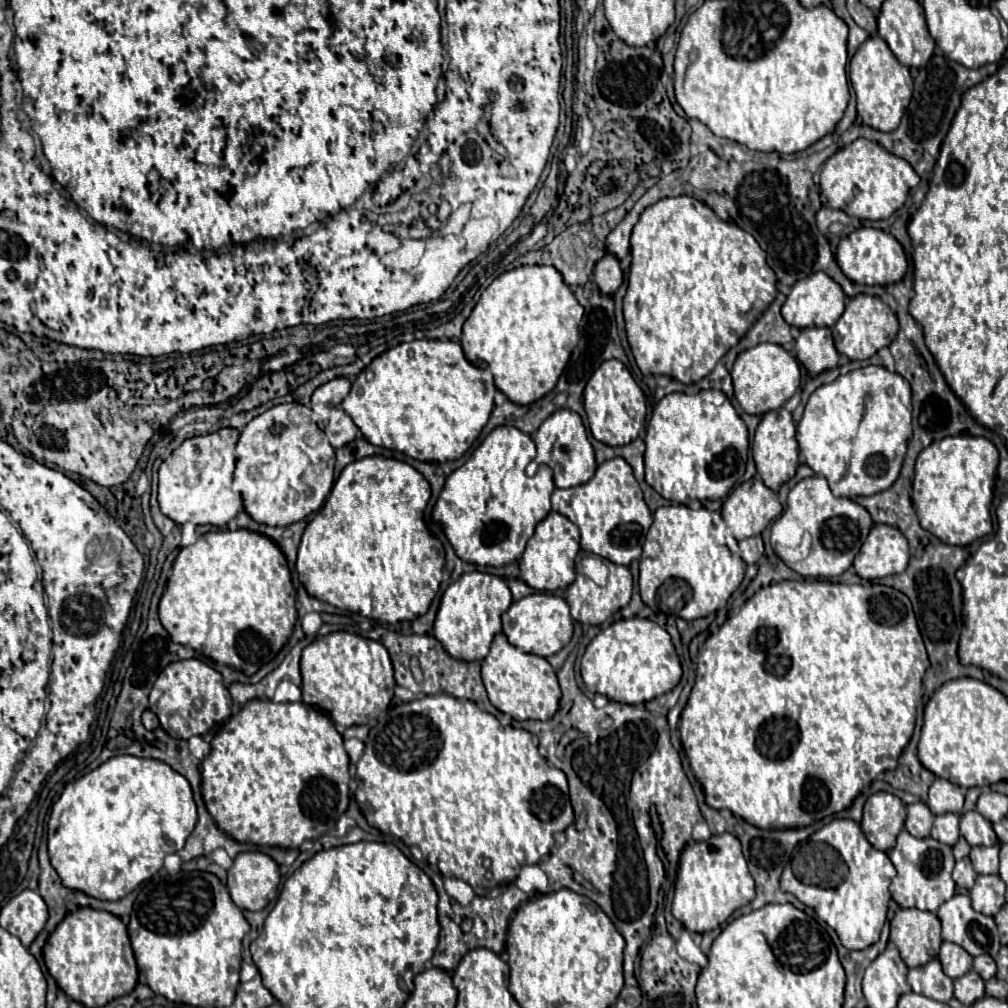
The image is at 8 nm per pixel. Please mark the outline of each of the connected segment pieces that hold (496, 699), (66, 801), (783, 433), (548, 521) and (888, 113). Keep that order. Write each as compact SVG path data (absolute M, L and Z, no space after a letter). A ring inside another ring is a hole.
M496 634L490 646L490 654L482 660L482 680L492 706L518 722L550 720L558 710L562 692L554 668L548 664L546 658L514 648L504 634Z
M114 756L90 774L68 784L60 800L52 806L48 820L48 854L62 884L70 890L80 890L98 900L116 902L128 896L140 882L154 876L166 854L184 848L186 838L196 826L196 804L192 790L182 774L176 774L168 764L152 758Z
M778 408L778 410L770 410L762 416L756 434L754 434L754 442L752 442L752 456L756 462L756 470L762 478L762 482L778 492L778 488L788 482L792 478L792 474L796 474L796 466L798 466L798 442L796 442L796 426L792 420L792 414L786 408Z
M550 512L538 526L534 536L528 540L526 550L520 558L520 578L532 588L540 592L554 592L564 590L574 582L576 566L574 558L580 550L580 532L578 526L572 524L566 516L558 512Z
M870 36L850 60L850 82L856 92L858 116L862 122L880 132L892 132L898 128L906 106L912 100L912 76L910 70L896 60L888 44L880 36Z

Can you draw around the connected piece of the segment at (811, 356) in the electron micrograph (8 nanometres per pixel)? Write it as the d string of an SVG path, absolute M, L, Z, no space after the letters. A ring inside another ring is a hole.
M804 328L796 338L796 358L812 374L838 366L838 352L828 328Z

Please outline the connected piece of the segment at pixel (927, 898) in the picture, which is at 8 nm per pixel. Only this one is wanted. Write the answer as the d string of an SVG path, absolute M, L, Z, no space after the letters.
M906 830L900 832L896 846L888 852L894 868L896 868L896 878L890 884L890 894L892 900L900 908L918 908L918 910L928 910L936 912L938 906L954 896L954 880L952 880L952 868L954 868L954 856L952 848L944 846L942 842L936 842L934 838L914 838Z

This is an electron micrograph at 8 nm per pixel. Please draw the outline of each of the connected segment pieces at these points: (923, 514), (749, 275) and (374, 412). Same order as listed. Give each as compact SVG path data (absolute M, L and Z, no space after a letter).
M948 436L924 448L916 460L916 478L912 504L920 526L940 538L944 544L968 546L974 540L993 532L990 518L992 488L998 468L996 446L978 436Z
M676 196L676 198L662 198L660 202L648 206L638 224L632 230L632 238L630 238L630 252L632 252L632 266L630 266L630 276L628 276L628 292L624 296L624 320L626 320L626 334L628 334L628 342L634 354L634 360L640 368L640 372L644 376L650 374L664 374L670 376L682 384L696 384L700 382L704 376L708 376L716 362L732 348L740 342L740 338L746 336L748 328L760 318L760 314L770 306L770 302L776 296L776 274L774 270L766 264L766 254L764 250L758 246L758 242L744 232L742 228L738 228L734 222L726 222L722 218L718 218L704 202L692 198L692 196Z
M414 340L376 356L352 382L344 402L338 405L374 446L404 452L422 462L446 462L460 458L486 426L494 408L496 386L488 368L478 368L464 358L462 346L452 340Z

